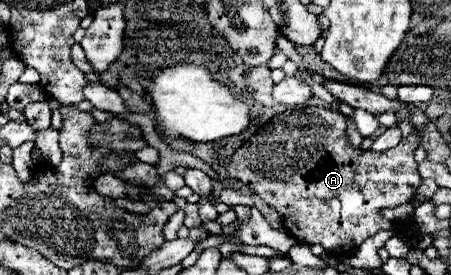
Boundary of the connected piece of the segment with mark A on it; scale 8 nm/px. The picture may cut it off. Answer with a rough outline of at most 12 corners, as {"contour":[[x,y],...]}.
{"contour":[[286,110],[226,170],[296,240],[356,252],[422,180],[414,132],[354,150],[344,114]]}

